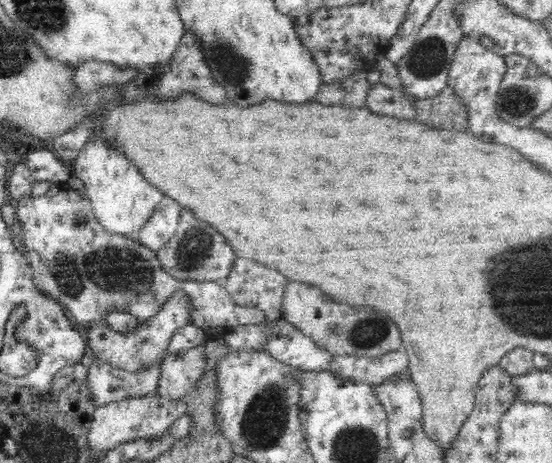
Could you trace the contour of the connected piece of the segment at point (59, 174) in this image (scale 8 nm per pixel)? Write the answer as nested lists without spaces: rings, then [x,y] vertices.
[[[50,148],[27,153],[25,163],[32,171],[36,181],[56,180],[56,182],[66,182],[71,177],[70,168],[66,168]]]

